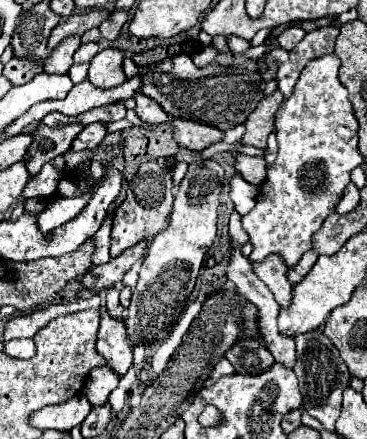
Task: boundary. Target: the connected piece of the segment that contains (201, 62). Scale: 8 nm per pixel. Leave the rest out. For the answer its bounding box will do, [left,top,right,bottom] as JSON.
[192,44,217,67]

